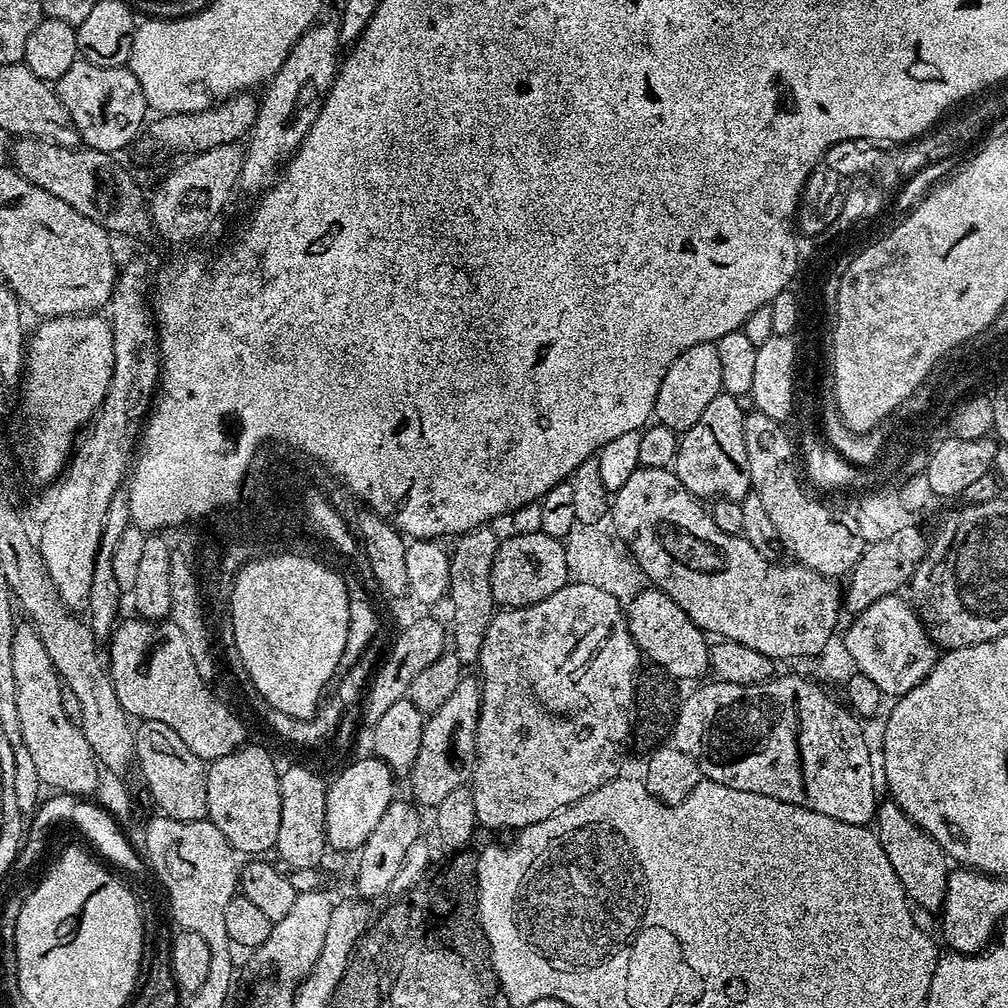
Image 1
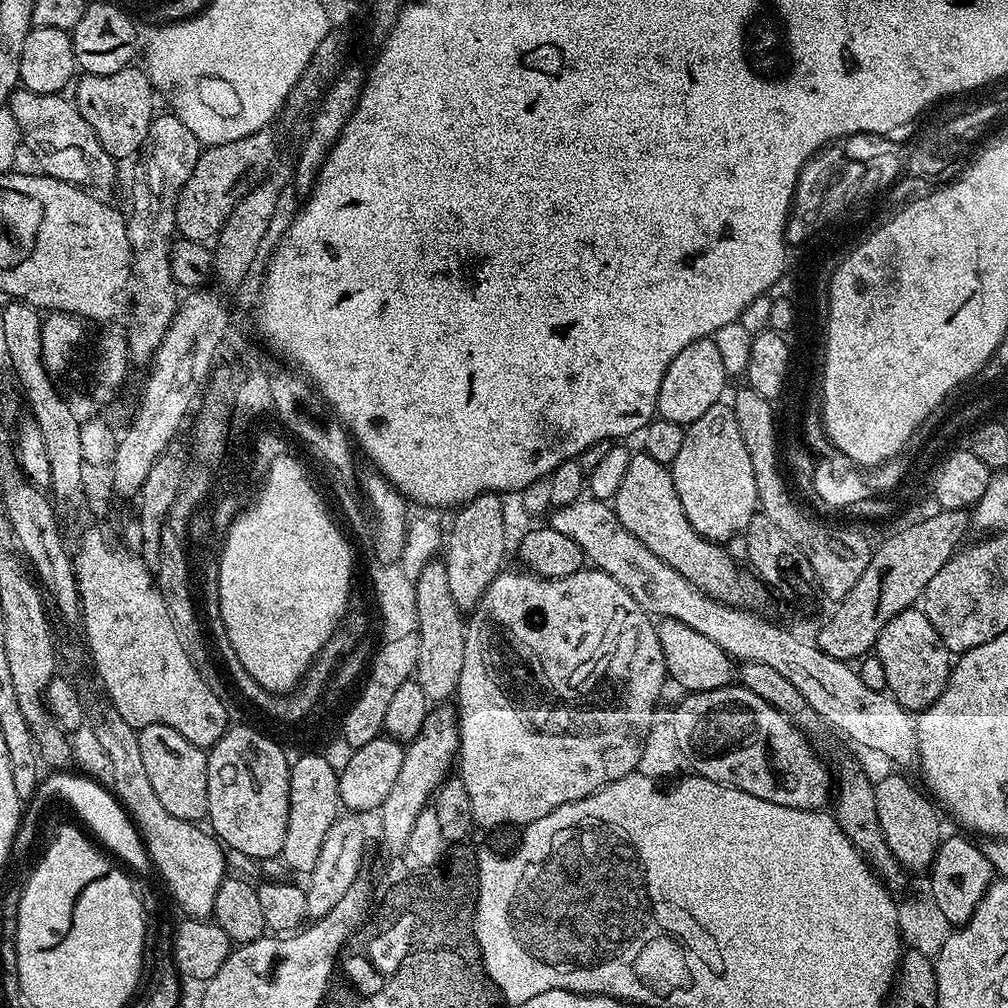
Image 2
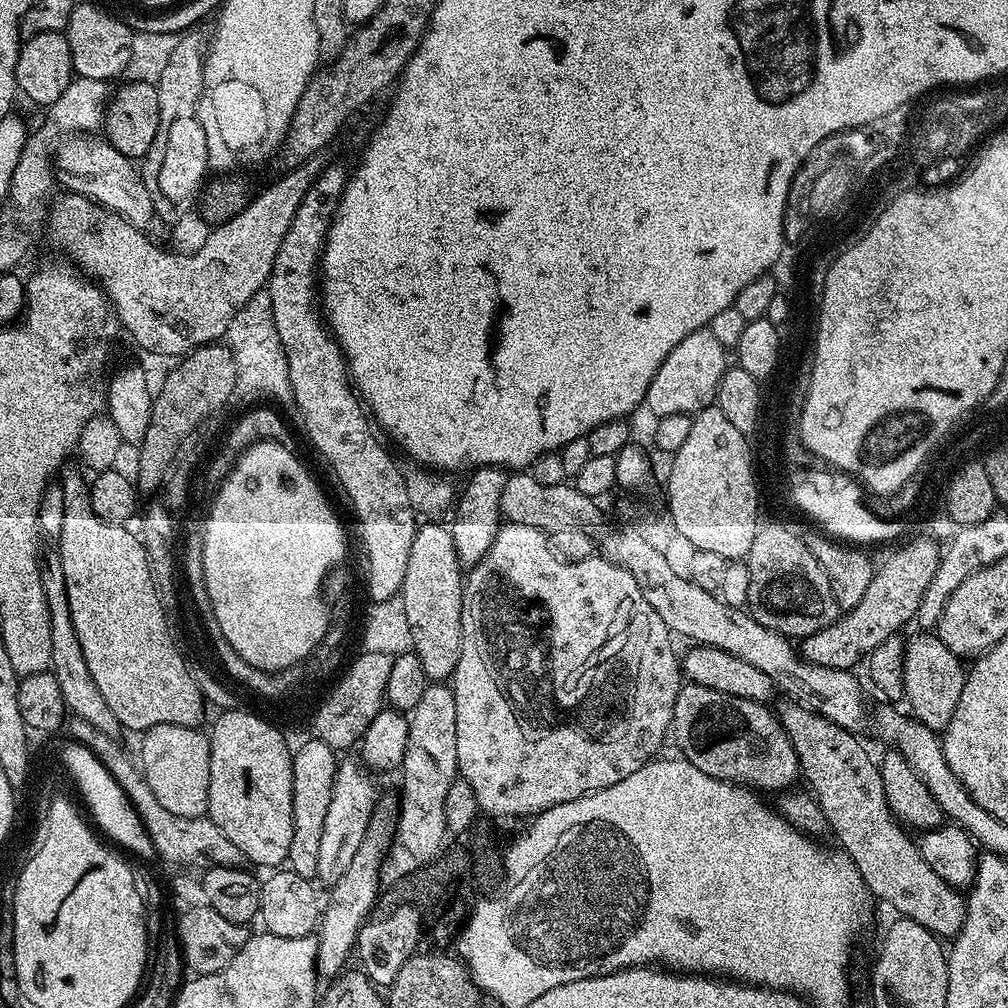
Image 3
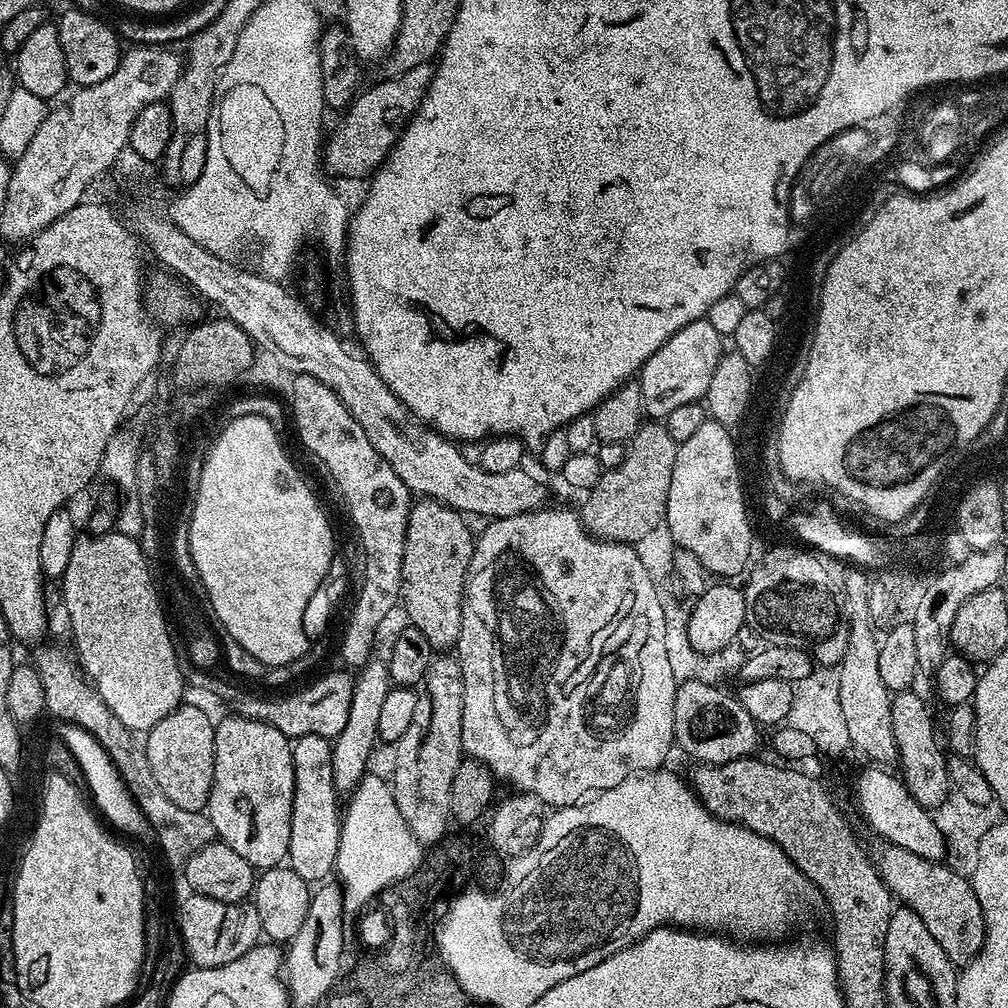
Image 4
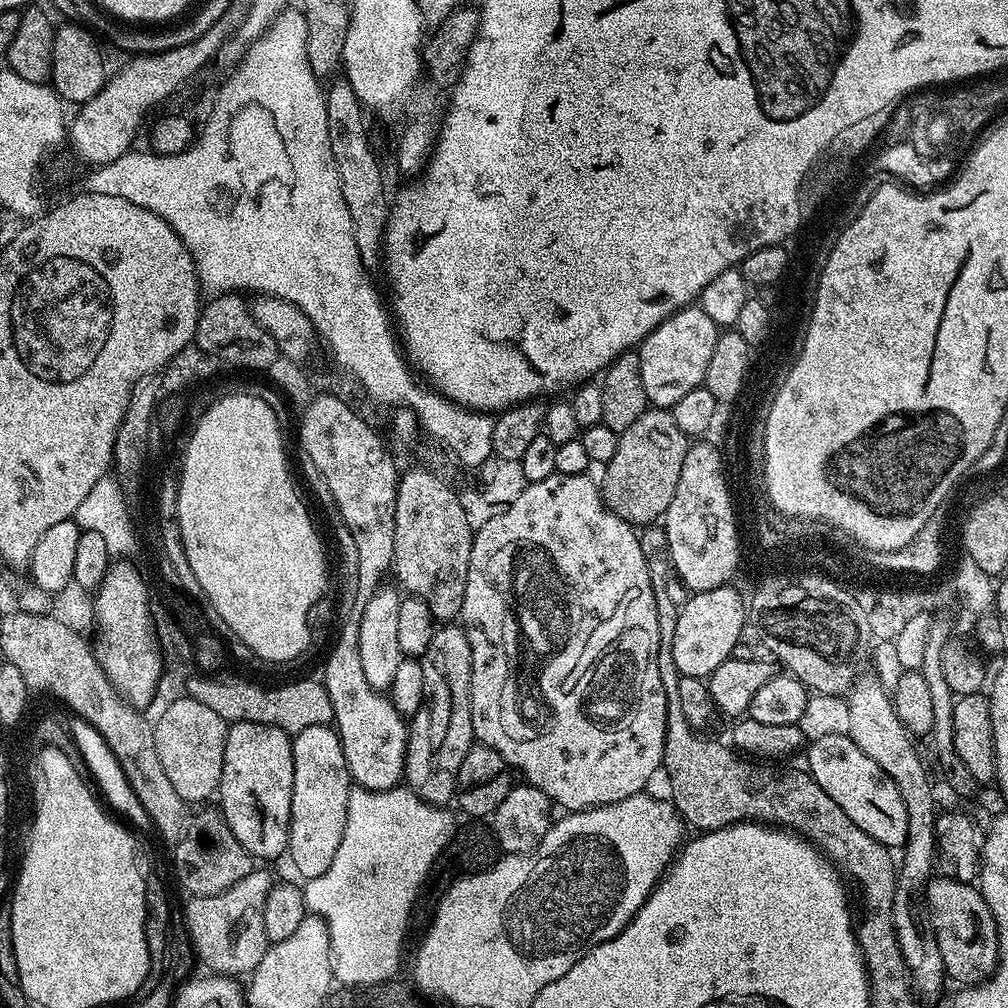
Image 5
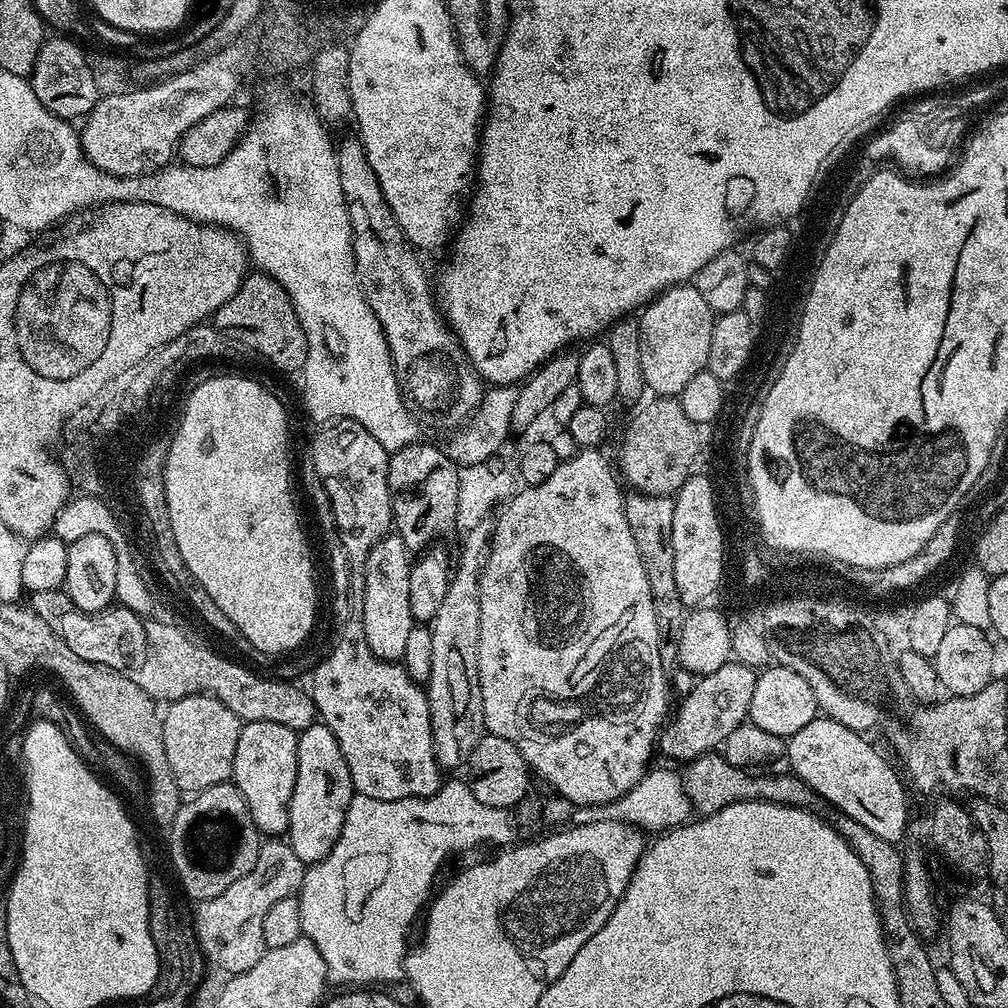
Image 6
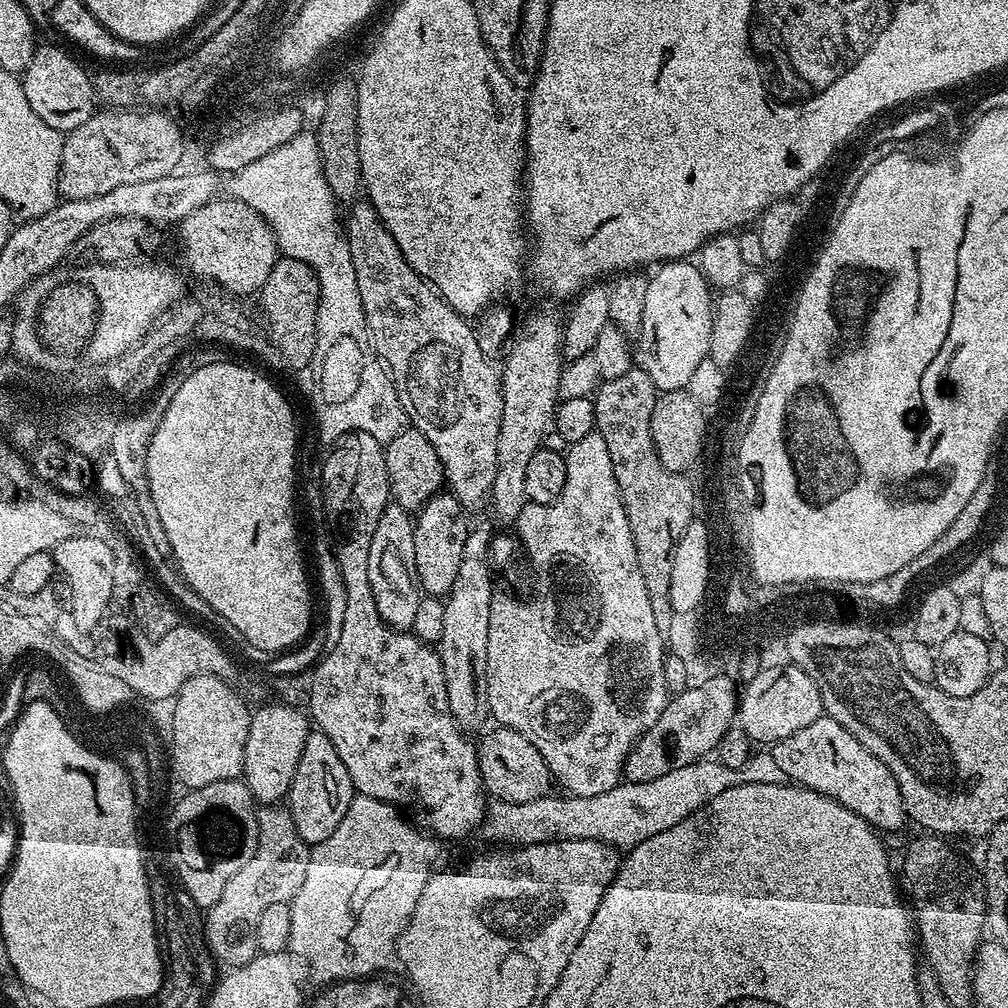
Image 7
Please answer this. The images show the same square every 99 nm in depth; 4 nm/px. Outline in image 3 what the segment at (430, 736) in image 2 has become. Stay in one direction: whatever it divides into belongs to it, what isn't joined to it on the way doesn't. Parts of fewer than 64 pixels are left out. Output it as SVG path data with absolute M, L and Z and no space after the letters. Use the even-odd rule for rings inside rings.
M395 795L379 797L376 809L372 812L370 826L366 830L366 838L362 838L362 846L358 846L358 854L354 854L354 859L350 861L350 866L338 878L336 884L331 885L332 901L323 905L320 922L314 933L316 938L316 970L321 977L335 978L344 971L348 963L348 955L357 947L359 930L363 927L365 920L370 916L374 907L377 905L378 893L382 888L382 876L380 880L380 862L384 858L384 851L391 844L394 844L394 833L396 830L396 818L398 815L398 800Z

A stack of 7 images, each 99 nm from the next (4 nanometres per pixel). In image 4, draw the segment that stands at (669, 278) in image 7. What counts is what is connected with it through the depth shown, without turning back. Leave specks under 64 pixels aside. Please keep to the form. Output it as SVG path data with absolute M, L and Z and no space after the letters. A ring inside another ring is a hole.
M708 319L695 320L678 330L669 340L662 342L654 354L640 368L638 383L645 413L652 418L663 418L677 406L686 402L701 403L710 387L710 378L718 367L722 355L722 337Z

